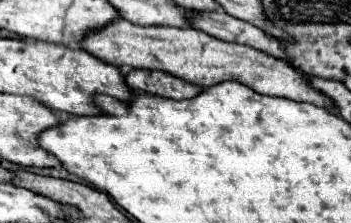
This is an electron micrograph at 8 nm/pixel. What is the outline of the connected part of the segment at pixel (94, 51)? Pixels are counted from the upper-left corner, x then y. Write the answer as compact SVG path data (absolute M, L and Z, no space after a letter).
M117 19L109 27L87 35L81 41L81 47L87 53L99 57L101 61L107 61L117 67L131 65L135 69L159 69L199 87L211 87L221 81L239 81L261 95L287 97L293 101L307 101L325 109L333 109L331 103L319 91L313 91L309 81L285 61L269 57L257 49L239 43L219 41L193 27L141 27L125 19Z

